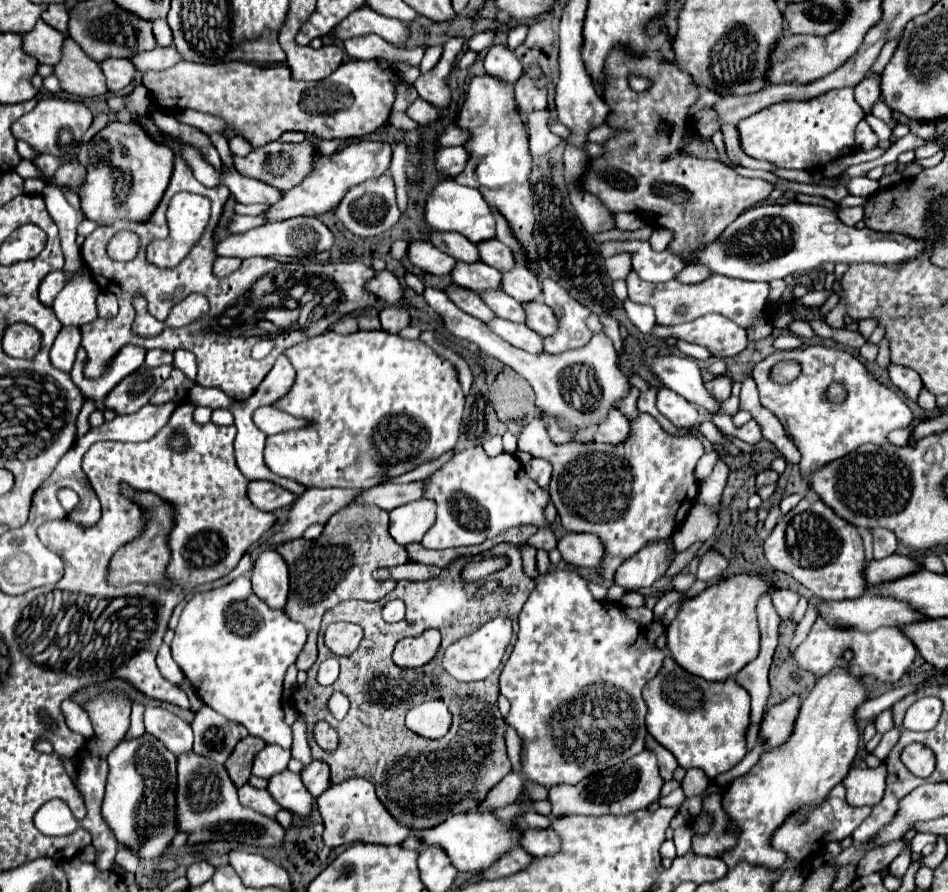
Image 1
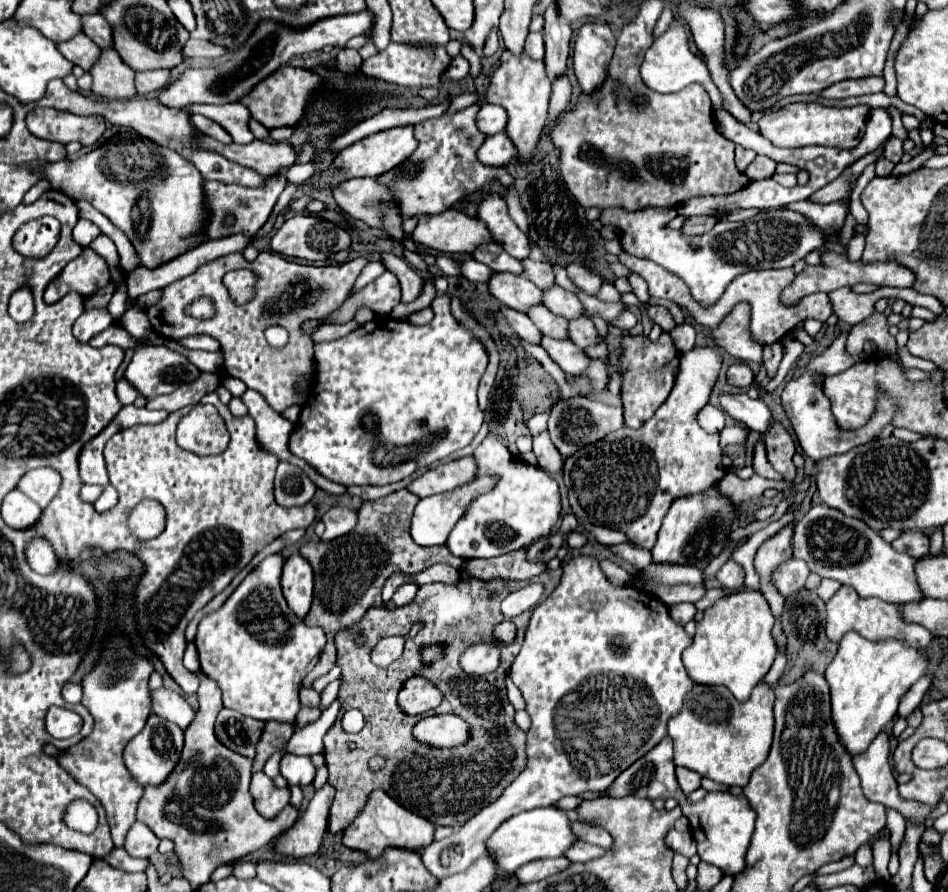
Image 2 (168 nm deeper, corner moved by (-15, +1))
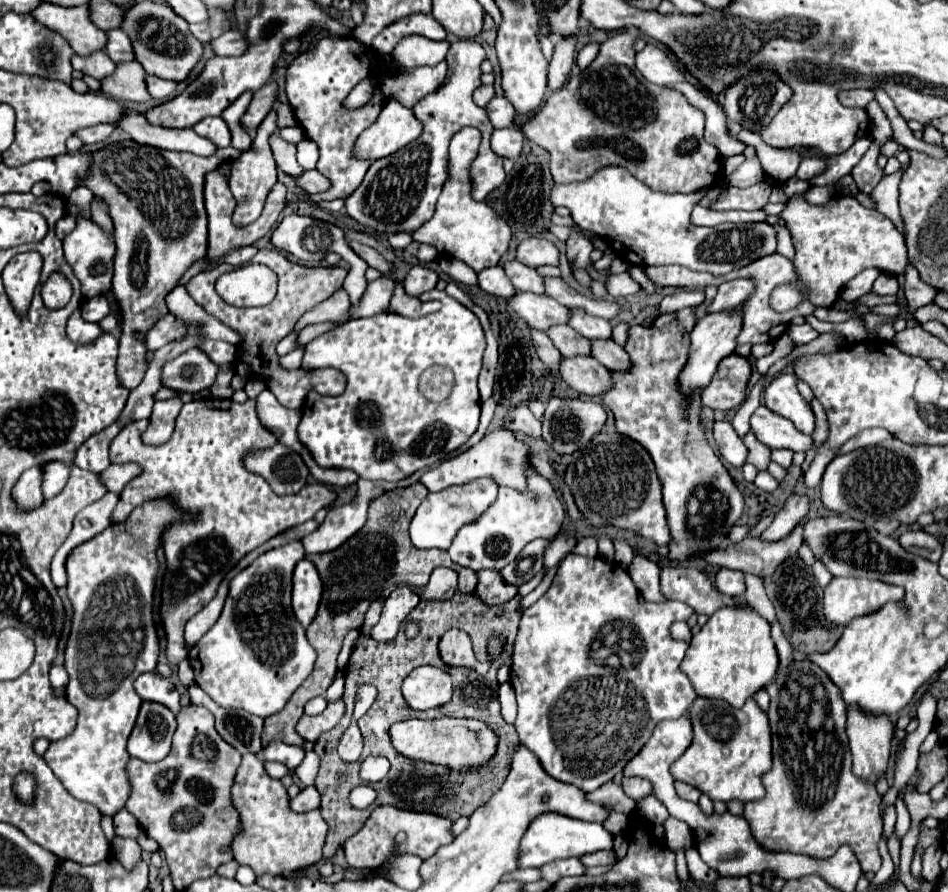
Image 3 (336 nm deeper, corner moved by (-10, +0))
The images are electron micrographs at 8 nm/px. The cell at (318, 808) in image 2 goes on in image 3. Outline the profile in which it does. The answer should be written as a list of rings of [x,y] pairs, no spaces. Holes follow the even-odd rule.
[[[244,754],[242,764],[232,786],[232,800],[240,812],[242,832],[234,838],[234,858],[238,864],[250,866],[256,876],[262,874],[290,874],[294,870],[306,868],[322,860],[322,844],[328,832],[320,810],[312,812],[292,812],[288,806],[286,788],[280,780],[266,774],[264,762],[254,754]]]

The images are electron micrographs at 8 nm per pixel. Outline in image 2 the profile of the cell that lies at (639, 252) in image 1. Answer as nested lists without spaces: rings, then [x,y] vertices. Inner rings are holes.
[[[623,207],[601,209],[599,221],[623,231],[619,235],[625,253],[651,259],[667,271],[679,275],[689,285],[693,297],[703,305],[713,305],[725,291],[725,287],[741,273],[751,269],[783,269],[793,267],[795,261],[805,259],[809,251],[821,249],[825,231],[813,225],[807,217],[785,211],[769,209],[739,223],[717,223],[709,233],[687,237],[679,229],[669,229],[667,223],[675,217],[671,207],[645,207],[639,211],[625,211]]]

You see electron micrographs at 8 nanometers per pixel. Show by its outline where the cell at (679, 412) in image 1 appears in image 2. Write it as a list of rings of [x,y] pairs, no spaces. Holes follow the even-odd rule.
[[[705,405],[699,413],[699,423],[709,433],[721,433],[725,427],[725,413],[713,405]]]

